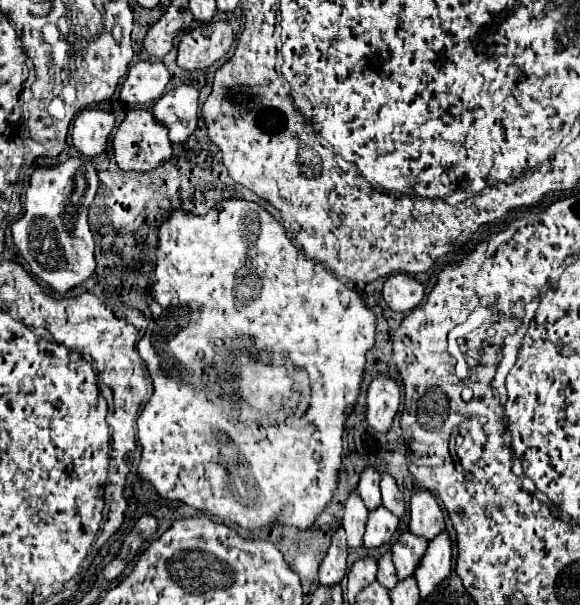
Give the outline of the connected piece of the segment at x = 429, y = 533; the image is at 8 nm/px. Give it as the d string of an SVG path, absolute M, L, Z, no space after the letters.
M429 491L413 493L409 517L409 531L413 531L413 535L421 535L427 541L433 541L445 529L441 507Z

